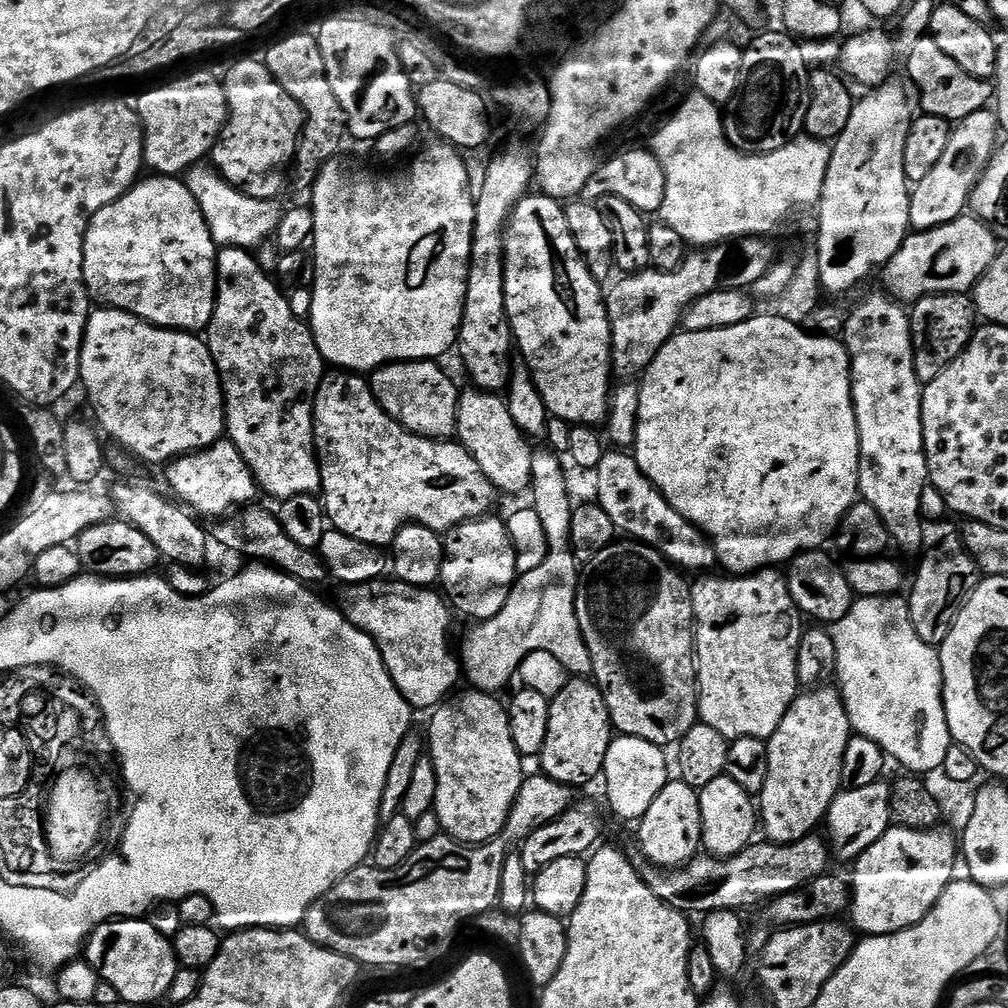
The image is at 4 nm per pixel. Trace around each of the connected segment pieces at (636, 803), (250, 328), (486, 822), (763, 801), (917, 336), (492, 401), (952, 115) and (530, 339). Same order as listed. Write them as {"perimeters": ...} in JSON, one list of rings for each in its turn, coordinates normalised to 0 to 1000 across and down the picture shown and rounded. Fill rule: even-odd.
{"perimeters":[[[[612,729],[607,733],[601,744],[597,775],[599,774],[599,782],[603,785],[603,798],[613,813],[634,815],[641,808],[641,804],[645,804],[645,796],[649,796],[649,792],[653,792],[653,788],[657,788],[657,784],[665,777],[663,754],[659,751],[659,746],[660,743],[656,739],[646,738],[637,732]]],[[[219,245],[214,251],[214,303],[204,326],[204,340],[214,360],[214,366],[218,368],[218,382],[222,385],[222,415],[225,436],[229,437],[232,442],[236,442],[240,454],[246,459],[250,469],[254,471],[255,481],[261,487],[263,484],[268,491],[275,492],[275,497],[281,498],[296,490],[317,488],[317,458],[313,455],[310,408],[313,402],[313,392],[317,386],[317,380],[321,378],[323,372],[323,359],[315,347],[313,336],[310,334],[309,324],[301,316],[292,313],[287,295],[278,291],[277,284],[269,276],[270,274],[262,268],[255,255],[247,247]]],[[[464,685],[461,690],[454,690],[436,699],[428,707],[429,715],[425,718],[423,742],[435,772],[431,805],[439,828],[448,830],[455,837],[475,839],[493,832],[499,826],[496,824],[505,820],[508,802],[522,773],[521,755],[510,740],[510,732],[506,728],[504,703],[492,695],[491,689]]],[[[802,685],[791,689],[772,724],[768,724],[768,728],[761,733],[764,764],[760,764],[760,780],[752,791],[752,813],[756,825],[762,828],[759,830],[767,837],[787,837],[807,828],[813,822],[810,820],[813,817],[814,820],[815,814],[820,811],[829,787],[834,785],[835,752],[847,727],[832,686],[817,686],[821,685]]],[[[950,290],[916,294],[904,303],[903,316],[905,319],[905,345],[909,349],[907,351],[907,367],[911,371],[914,382],[927,379],[927,375],[931,375],[931,371],[935,371],[935,367],[938,367],[938,363],[942,363],[942,359],[946,359],[946,355],[950,355],[950,351],[954,351],[958,347],[958,343],[964,337],[964,330],[970,324],[970,311],[965,295]]],[[[479,387],[467,388],[457,388],[451,436],[459,440],[470,458],[474,458],[478,470],[482,470],[489,484],[497,489],[516,488],[519,484],[521,487],[528,478],[530,444],[525,434],[516,428],[510,415],[506,415],[504,399],[499,392]]],[[[920,42],[909,52],[909,60],[901,63],[901,75],[899,79],[907,89],[907,99],[921,115],[930,115],[933,119],[941,119],[947,121],[958,117],[966,111],[971,111],[981,102],[982,87],[977,80],[970,79],[968,76],[958,73],[950,66],[947,62],[935,50],[929,48],[928,43]],[[905,83],[906,85],[905,85]]],[[[525,192],[512,202],[504,224],[500,231],[500,291],[502,292],[502,312],[504,321],[508,325],[508,335],[511,344],[520,352],[519,360],[527,369],[534,391],[538,391],[538,399],[542,399],[545,410],[553,417],[562,417],[567,423],[591,423],[602,414],[605,408],[605,384],[603,380],[609,377],[607,367],[607,324],[603,318],[603,303],[596,279],[589,277],[585,268],[575,256],[575,249],[569,240],[569,232],[565,232],[565,220],[562,220],[561,203],[555,198],[539,192]]]]}

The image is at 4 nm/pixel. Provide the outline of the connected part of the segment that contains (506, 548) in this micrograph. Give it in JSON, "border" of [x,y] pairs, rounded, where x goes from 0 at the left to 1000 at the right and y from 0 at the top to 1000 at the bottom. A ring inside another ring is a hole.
{"border":[[[481,510],[452,524],[446,524],[439,533],[440,557],[436,582],[445,600],[455,610],[457,607],[458,610],[465,611],[468,617],[490,613],[490,609],[494,609],[494,605],[502,601],[502,593],[506,593],[508,580],[512,578],[514,570],[512,547],[503,519],[488,511]]]}

